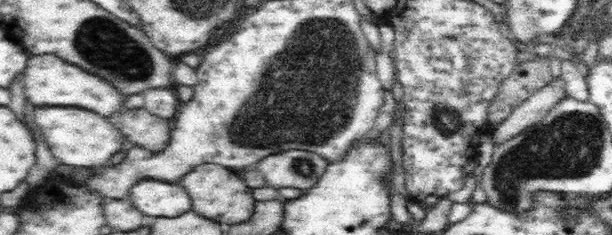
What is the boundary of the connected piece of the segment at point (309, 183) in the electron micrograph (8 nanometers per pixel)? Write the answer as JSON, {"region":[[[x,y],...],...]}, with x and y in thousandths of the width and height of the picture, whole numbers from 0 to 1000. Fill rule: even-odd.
{"region":[[[474,638],[464,655],[436,664],[422,706],[438,800],[489,800],[492,813],[520,800],[536,715],[538,681],[497,638]]]}

